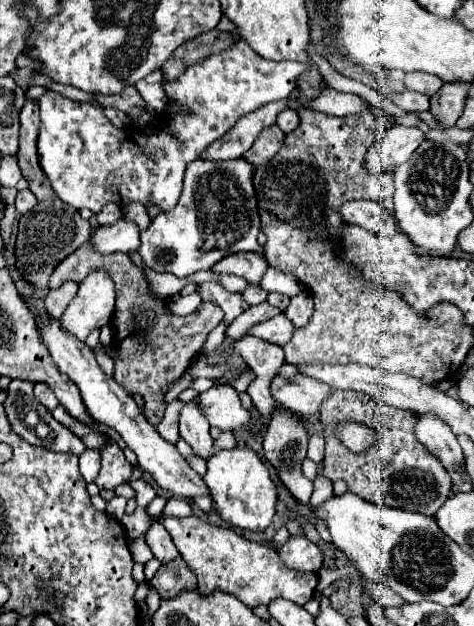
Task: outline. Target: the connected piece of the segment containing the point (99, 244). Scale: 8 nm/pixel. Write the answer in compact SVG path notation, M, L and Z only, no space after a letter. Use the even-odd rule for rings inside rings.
M117 220L111 226L99 226L91 238L89 244L95 246L99 254L131 254L139 250L139 230L131 220Z

